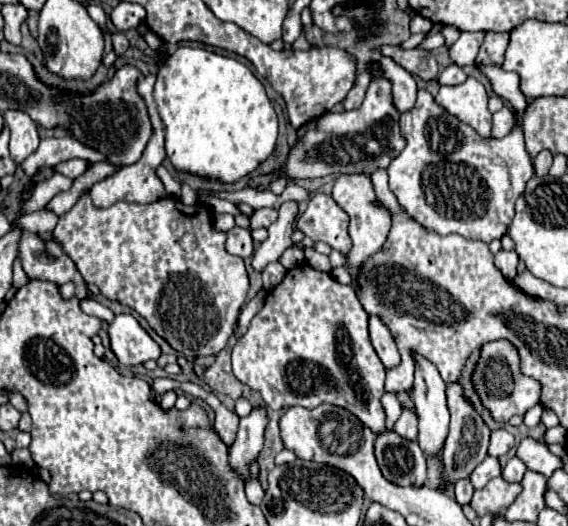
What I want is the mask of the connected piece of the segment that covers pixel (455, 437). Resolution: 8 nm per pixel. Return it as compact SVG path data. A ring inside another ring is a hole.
M461 380L447 386L447 408L451 412L451 426L449 426L449 436L445 440L441 462L443 462L443 468L445 468L445 474L443 474L445 482L457 482L459 478L469 476L473 472L473 468L487 456L489 428L481 420L481 414L465 398Z

